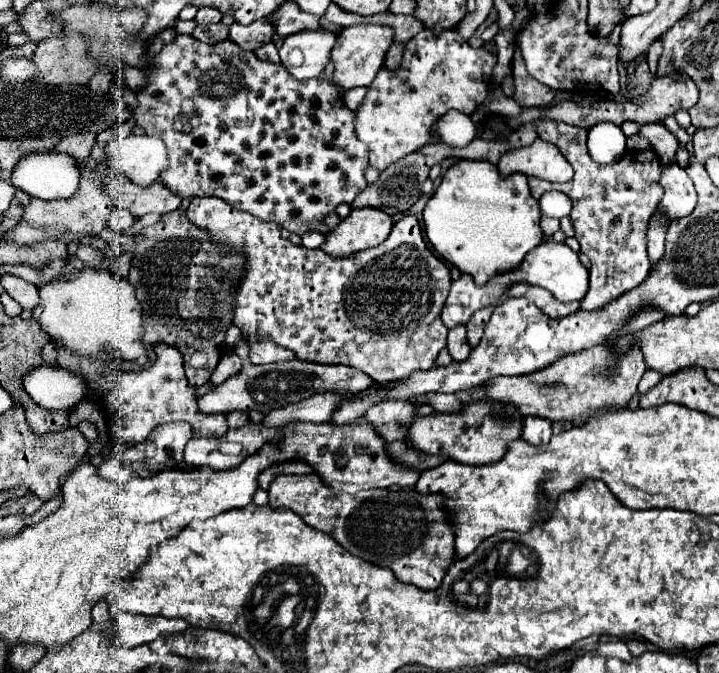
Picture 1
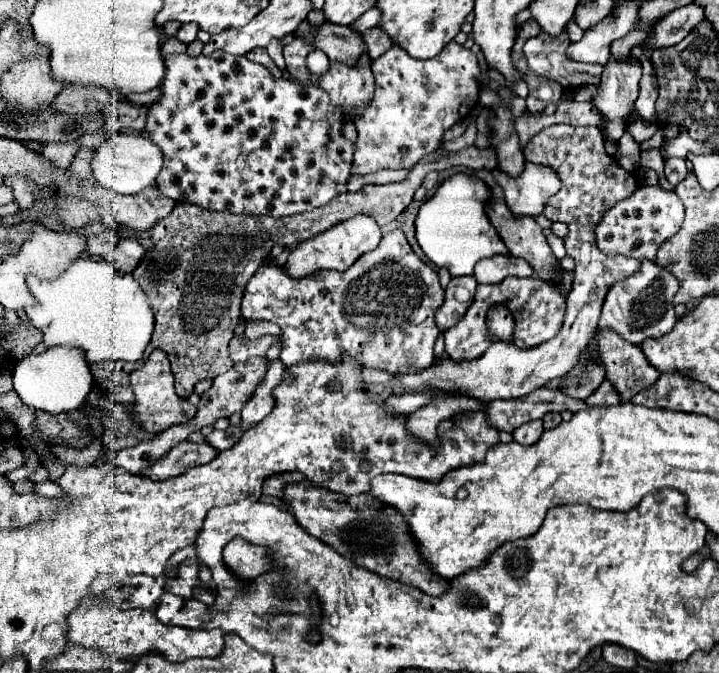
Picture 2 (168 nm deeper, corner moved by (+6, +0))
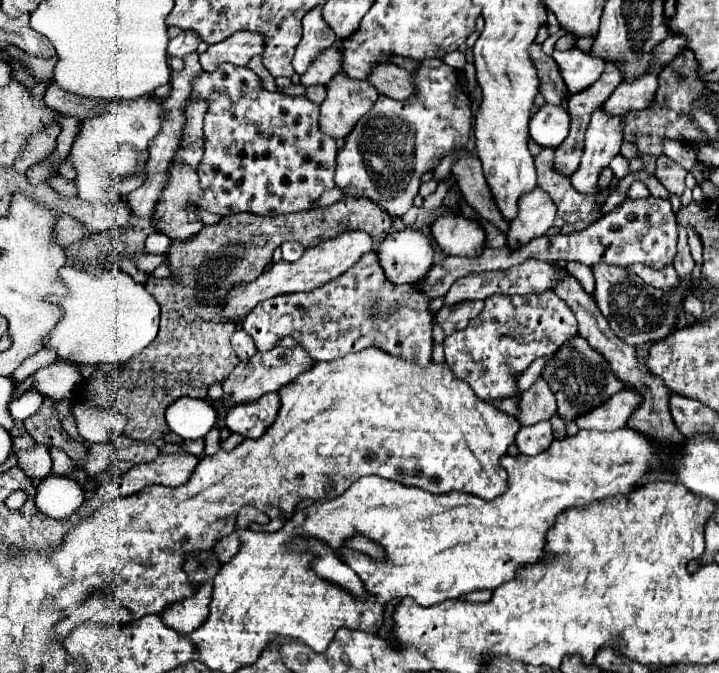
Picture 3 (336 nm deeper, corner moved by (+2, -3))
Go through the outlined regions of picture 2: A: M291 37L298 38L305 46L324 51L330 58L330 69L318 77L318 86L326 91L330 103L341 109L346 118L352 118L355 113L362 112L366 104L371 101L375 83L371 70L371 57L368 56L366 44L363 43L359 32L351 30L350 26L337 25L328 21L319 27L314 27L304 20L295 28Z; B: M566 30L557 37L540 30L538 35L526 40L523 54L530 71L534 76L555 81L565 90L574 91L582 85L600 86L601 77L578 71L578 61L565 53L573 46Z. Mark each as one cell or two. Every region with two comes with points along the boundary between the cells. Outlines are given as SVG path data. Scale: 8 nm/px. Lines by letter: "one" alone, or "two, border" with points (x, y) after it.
A: two, border (366, 52), (364, 51), (353, 63), (343, 61), (331, 62)
B: one

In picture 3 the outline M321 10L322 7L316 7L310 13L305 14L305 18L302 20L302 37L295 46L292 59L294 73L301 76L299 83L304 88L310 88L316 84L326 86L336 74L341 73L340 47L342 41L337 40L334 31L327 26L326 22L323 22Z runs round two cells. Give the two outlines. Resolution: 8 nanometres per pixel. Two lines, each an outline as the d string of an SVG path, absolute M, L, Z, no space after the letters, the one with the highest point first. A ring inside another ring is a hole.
M322 7L314 8L302 20L302 37L295 46L292 59L294 73L299 76L305 74L314 60L337 41L334 31L323 22L321 10Z
M337 40L334 45L330 46L327 50L324 50L313 65L309 67L309 70L302 74L300 77L300 85L304 88L310 88L316 84L326 86L330 83L330 80L338 73L341 73L340 69L340 47L342 41Z

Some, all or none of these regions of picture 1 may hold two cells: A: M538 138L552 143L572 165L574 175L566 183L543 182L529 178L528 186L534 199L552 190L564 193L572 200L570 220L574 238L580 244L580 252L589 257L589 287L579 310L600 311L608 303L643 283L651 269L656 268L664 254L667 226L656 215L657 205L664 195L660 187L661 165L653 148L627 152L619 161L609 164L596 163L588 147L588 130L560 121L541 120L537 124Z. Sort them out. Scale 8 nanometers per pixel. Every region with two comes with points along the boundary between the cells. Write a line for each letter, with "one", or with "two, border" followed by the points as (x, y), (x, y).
A: two, border (655, 215), (648, 221), (645, 233), (647, 257), (652, 268)

